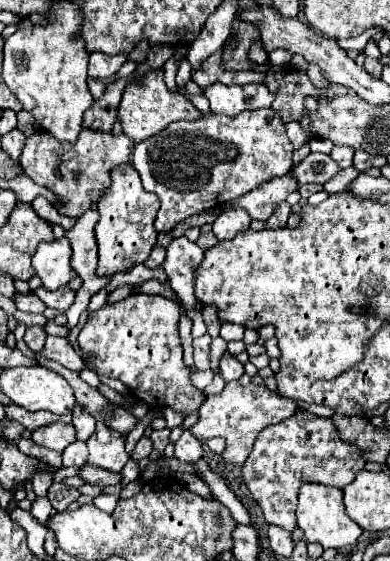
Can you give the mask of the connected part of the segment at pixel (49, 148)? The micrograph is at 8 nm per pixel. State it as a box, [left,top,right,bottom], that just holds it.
[20,128,134,218]

